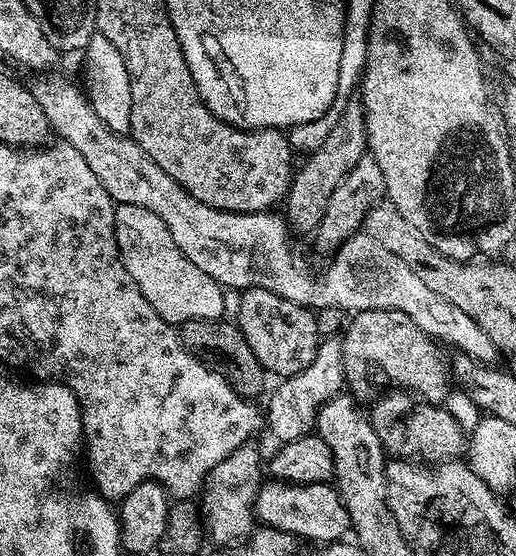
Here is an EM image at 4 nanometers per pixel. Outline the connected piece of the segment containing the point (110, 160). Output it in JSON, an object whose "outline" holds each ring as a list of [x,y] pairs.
{"outline":[[[44,78],[37,86],[34,86],[34,93],[38,104],[42,104],[42,112],[46,112],[46,120],[51,133],[59,141],[70,144],[70,148],[75,148],[82,155],[82,160],[90,164],[94,176],[102,180],[102,188],[106,188],[112,201],[117,204],[138,204],[138,208],[146,208],[154,212],[154,216],[158,216],[162,224],[170,228],[170,236],[174,236],[174,244],[178,244],[180,251],[191,262],[198,264],[198,268],[202,268],[206,276],[210,276],[229,291],[266,288],[286,300],[294,300],[294,304],[302,304],[316,312],[331,306],[337,306],[347,312],[362,310],[406,312],[406,316],[410,316],[410,320],[414,320],[414,324],[418,324],[418,328],[422,328],[422,332],[431,335],[434,340],[439,340],[441,343],[449,342],[450,345],[457,346],[455,348],[457,351],[481,364],[492,364],[497,361],[498,351],[490,340],[490,336],[486,336],[486,332],[482,332],[482,328],[478,328],[478,324],[474,324],[474,320],[470,320],[470,316],[466,316],[462,308],[454,308],[454,304],[442,300],[438,292],[430,292],[430,288],[422,284],[418,272],[414,272],[414,268],[410,268],[406,260],[398,260],[394,252],[382,248],[382,244],[378,244],[369,234],[361,232],[350,236],[331,255],[332,263],[321,274],[315,274],[308,267],[307,260],[298,251],[292,250],[292,238],[288,235],[290,226],[281,215],[280,219],[276,212],[234,214],[218,208],[210,208],[202,204],[202,200],[194,200],[194,196],[190,196],[190,192],[186,192],[186,188],[182,188],[182,184],[178,184],[174,176],[166,176],[166,172],[162,172],[162,168],[158,168],[158,164],[154,164],[154,160],[150,160],[150,156],[142,152],[140,145],[131,136],[116,134],[109,126],[102,124],[102,120],[98,118],[98,112],[94,112],[94,108],[88,102],[87,94],[77,83],[75,86],[64,78]]]}

